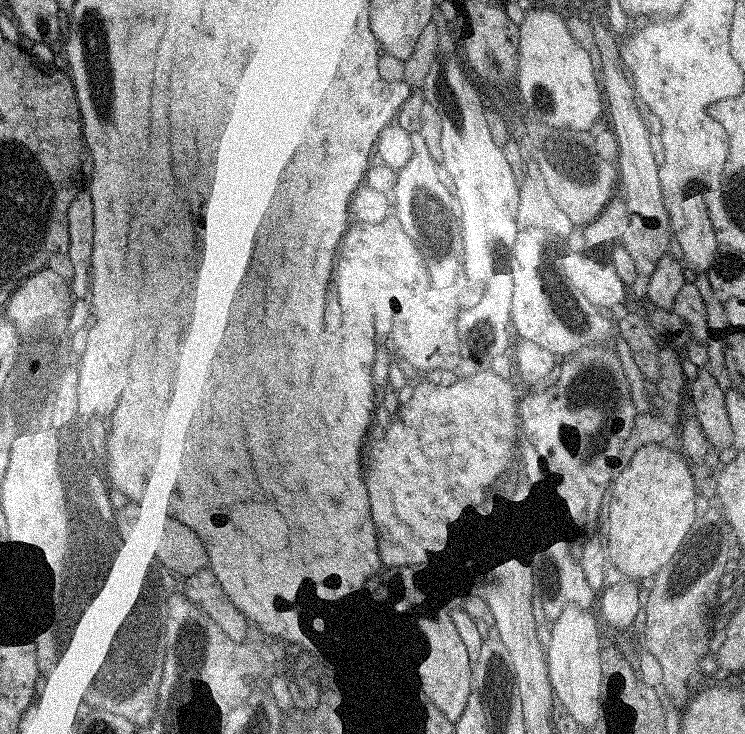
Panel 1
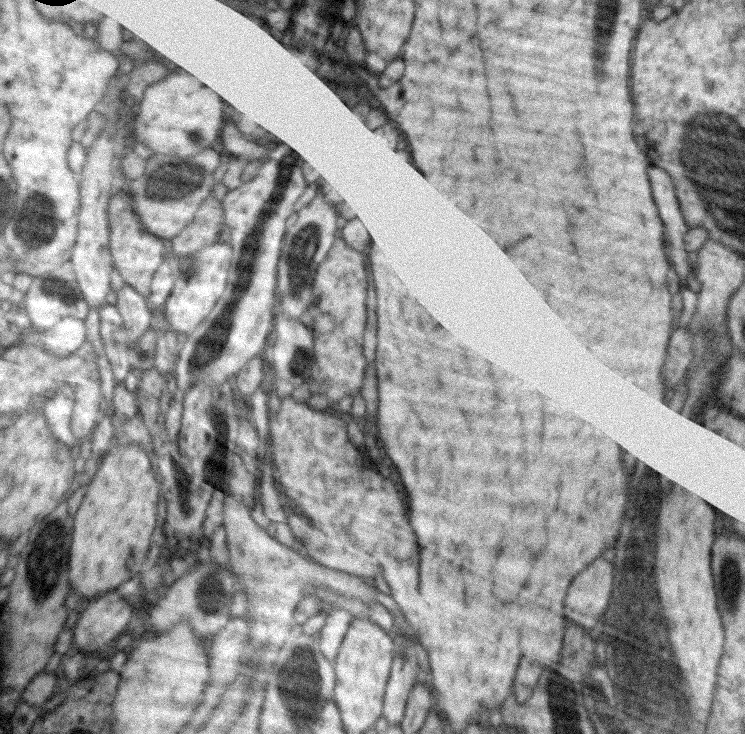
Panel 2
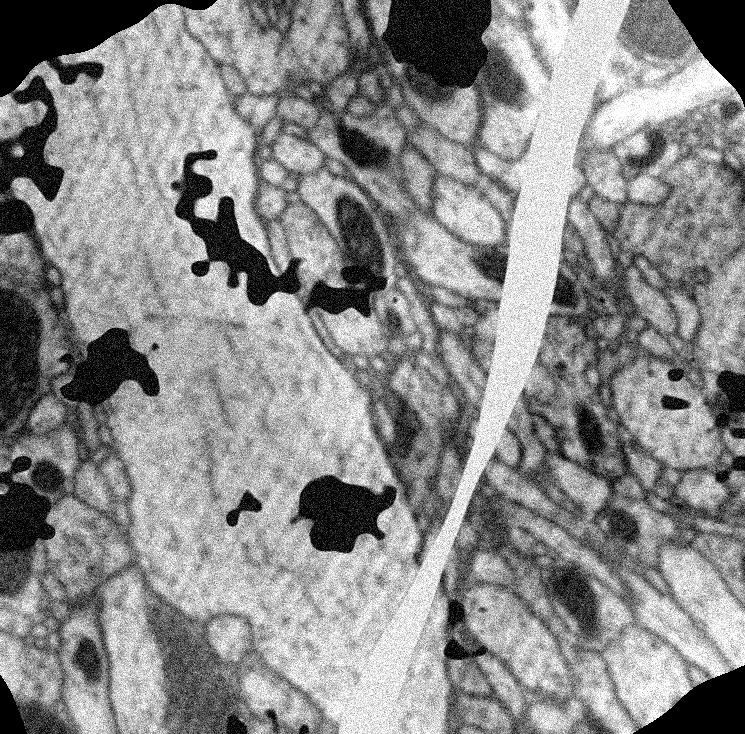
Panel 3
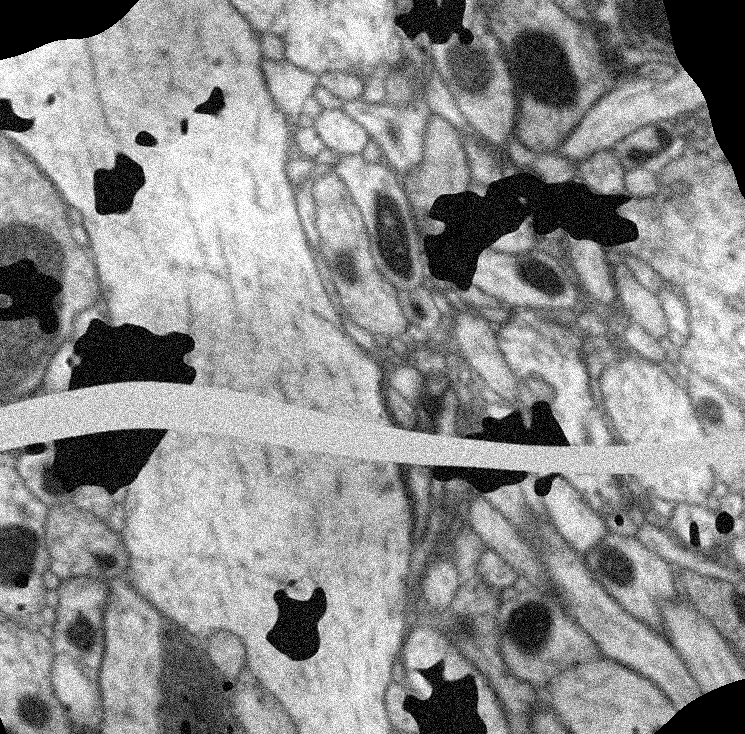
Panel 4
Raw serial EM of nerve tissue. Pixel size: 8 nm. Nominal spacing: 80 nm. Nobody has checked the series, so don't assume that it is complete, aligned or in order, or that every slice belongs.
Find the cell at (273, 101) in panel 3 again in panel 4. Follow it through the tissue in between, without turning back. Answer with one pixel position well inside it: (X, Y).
(291, 88)

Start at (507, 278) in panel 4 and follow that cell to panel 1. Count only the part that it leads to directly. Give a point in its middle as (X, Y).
(547, 308)

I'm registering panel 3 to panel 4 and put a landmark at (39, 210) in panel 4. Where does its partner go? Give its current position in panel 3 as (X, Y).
(19, 272)

